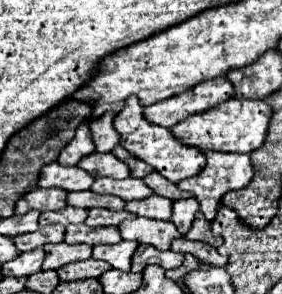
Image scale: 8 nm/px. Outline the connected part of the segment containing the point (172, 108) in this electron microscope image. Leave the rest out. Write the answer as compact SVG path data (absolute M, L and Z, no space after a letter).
M220 76L214 80L206 80L182 94L170 96L156 104L144 108L144 118L152 124L172 128L174 124L186 120L192 114L200 114L214 104L222 104L234 96L234 86L228 78Z

